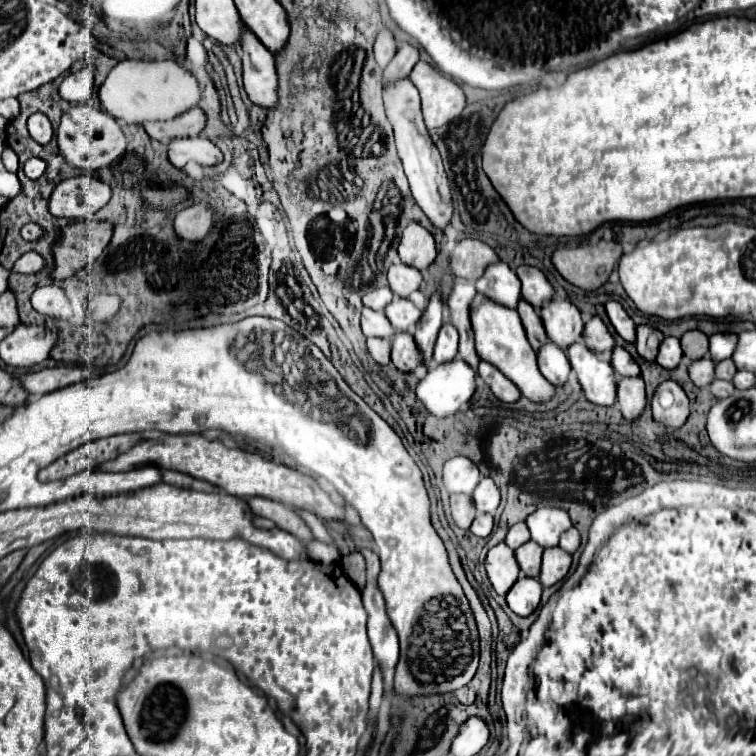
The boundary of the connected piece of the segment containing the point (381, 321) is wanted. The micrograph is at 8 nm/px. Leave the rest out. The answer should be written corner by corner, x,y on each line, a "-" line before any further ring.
364,307
362,309
362,331
366,337
384,337
390,339
394,335
394,327
390,327
390,321
382,311
374,311

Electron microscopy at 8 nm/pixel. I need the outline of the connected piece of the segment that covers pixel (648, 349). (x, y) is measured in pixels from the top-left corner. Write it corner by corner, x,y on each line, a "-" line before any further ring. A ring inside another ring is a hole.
638,325
636,349
646,361
654,361
658,355
658,347
660,347
662,339
664,339
664,335
658,329
648,327
648,325

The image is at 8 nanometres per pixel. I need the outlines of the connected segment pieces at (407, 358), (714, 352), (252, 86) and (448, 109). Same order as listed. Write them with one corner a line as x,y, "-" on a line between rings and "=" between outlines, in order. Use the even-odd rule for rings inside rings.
396,333
392,339
392,363
400,371
414,371
424,363
422,353
418,351
418,345
410,333
=
716,333
710,337
710,357
718,363
730,359
736,351
738,335
736,333
=
242,29
242,43
238,47
238,55
244,65
244,91
248,99
264,109
278,107
278,73
274,65
274,57
250,29
=
426,61
416,63
410,79
420,91
422,113
428,129
442,127
462,113
466,97
462,87
454,79
442,75

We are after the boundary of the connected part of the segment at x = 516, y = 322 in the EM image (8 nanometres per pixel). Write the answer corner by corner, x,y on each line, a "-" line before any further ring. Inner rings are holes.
476,295
474,303
472,303
472,327
474,327
474,335
476,335
476,351
478,355
492,363
494,367
498,367
510,381
514,381
522,393
522,397
530,399
532,403
546,403
556,395
556,387
550,385
550,381
546,381
542,377
542,373
538,371
538,363
536,363
536,351
530,347
526,333
522,331
522,323
520,317
514,309
496,305
494,301
486,299
484,295

